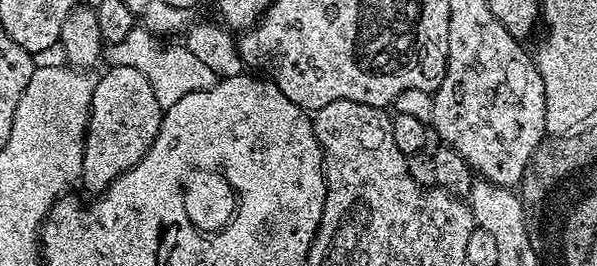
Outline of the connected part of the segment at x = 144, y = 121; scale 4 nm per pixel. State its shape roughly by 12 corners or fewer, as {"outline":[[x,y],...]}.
{"outline":[[134,68],[97,76],[80,176],[104,193],[164,110]]}

